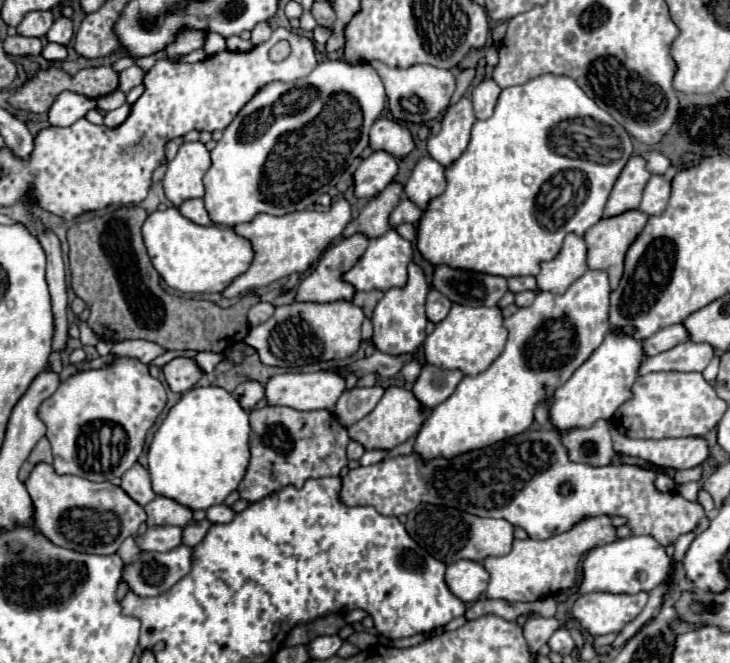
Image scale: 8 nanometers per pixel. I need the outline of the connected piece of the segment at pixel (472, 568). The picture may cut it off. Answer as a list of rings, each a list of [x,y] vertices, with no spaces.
[[[458,560],[446,568],[448,590],[466,604],[476,602],[484,594],[488,580],[490,580],[490,574],[484,570],[480,562]]]

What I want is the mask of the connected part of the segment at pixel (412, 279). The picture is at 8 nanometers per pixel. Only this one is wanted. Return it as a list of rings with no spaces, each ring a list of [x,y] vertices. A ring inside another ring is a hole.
[[[410,264],[408,266],[408,284],[404,288],[392,288],[388,292],[384,292],[384,298],[378,302],[378,306],[374,308],[374,314],[372,314],[372,326],[374,326],[374,344],[376,344],[376,350],[384,352],[384,354],[390,354],[390,356],[410,356],[408,364],[402,366],[400,374],[410,382],[414,384],[418,374],[420,374],[420,364],[418,364],[418,352],[420,352],[420,346],[426,338],[426,314],[424,314],[424,302],[426,302],[426,294],[428,294],[428,284],[426,284],[426,278],[424,278],[424,272],[416,266],[416,264]]]

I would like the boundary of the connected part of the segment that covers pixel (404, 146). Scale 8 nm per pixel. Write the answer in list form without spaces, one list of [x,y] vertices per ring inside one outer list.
[[[380,116],[370,128],[368,146],[376,152],[384,150],[392,156],[406,156],[414,150],[414,140],[404,124]]]

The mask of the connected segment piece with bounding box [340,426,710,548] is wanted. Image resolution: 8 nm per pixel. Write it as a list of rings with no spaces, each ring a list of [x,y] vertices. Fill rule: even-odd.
[[[552,426],[544,430],[526,430],[502,442],[490,444],[480,450],[470,450],[466,454],[458,454],[454,458],[432,458],[426,462],[420,454],[386,458],[372,466],[360,466],[350,470],[342,478],[340,498],[348,506],[374,506],[380,514],[400,516],[408,514],[420,504],[438,504],[438,506],[454,506],[456,510],[464,510],[476,516],[488,518],[504,518],[514,526],[520,526],[534,540],[546,540],[550,536],[562,534],[570,530],[584,518],[592,516],[622,516],[626,518],[626,526],[632,530],[632,536],[648,534],[664,548],[674,544],[678,536],[686,532],[700,534],[710,524],[704,508],[698,502],[690,502],[682,498],[678,492],[660,492],[654,484],[656,470],[628,466],[628,464],[610,464],[610,466],[586,466],[570,462],[566,448],[560,442],[560,432]]]

